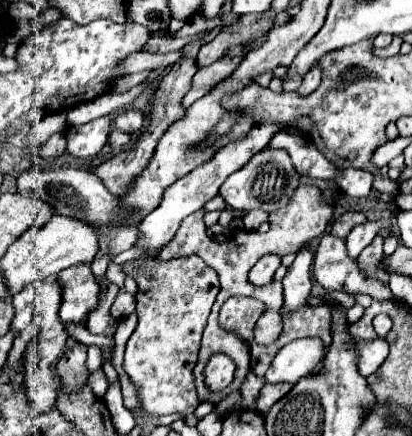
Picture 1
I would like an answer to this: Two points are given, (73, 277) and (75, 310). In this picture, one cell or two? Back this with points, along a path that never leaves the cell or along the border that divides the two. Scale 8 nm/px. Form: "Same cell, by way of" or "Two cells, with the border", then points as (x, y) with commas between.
Same cell, by way of (79, 295)

